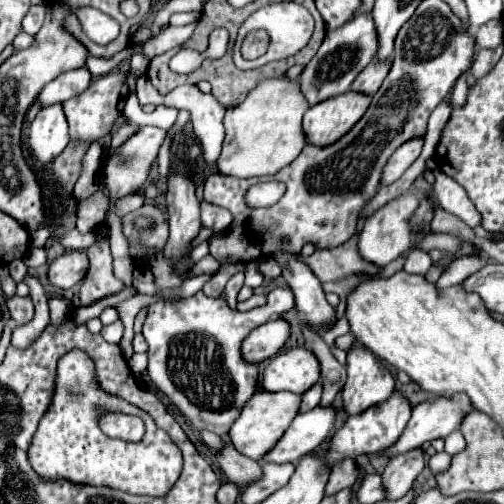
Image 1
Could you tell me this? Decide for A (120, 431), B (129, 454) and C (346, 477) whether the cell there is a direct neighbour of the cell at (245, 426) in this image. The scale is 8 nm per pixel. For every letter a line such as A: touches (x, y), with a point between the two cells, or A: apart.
A: apart
B: apart
C: apart

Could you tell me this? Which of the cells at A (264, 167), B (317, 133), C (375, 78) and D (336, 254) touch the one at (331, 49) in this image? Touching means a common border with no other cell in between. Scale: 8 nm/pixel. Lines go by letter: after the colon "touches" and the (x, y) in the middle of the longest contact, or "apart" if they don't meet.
A: touches (303, 92)
B: touches (331, 96)
C: touches (359, 73)
D: apart

